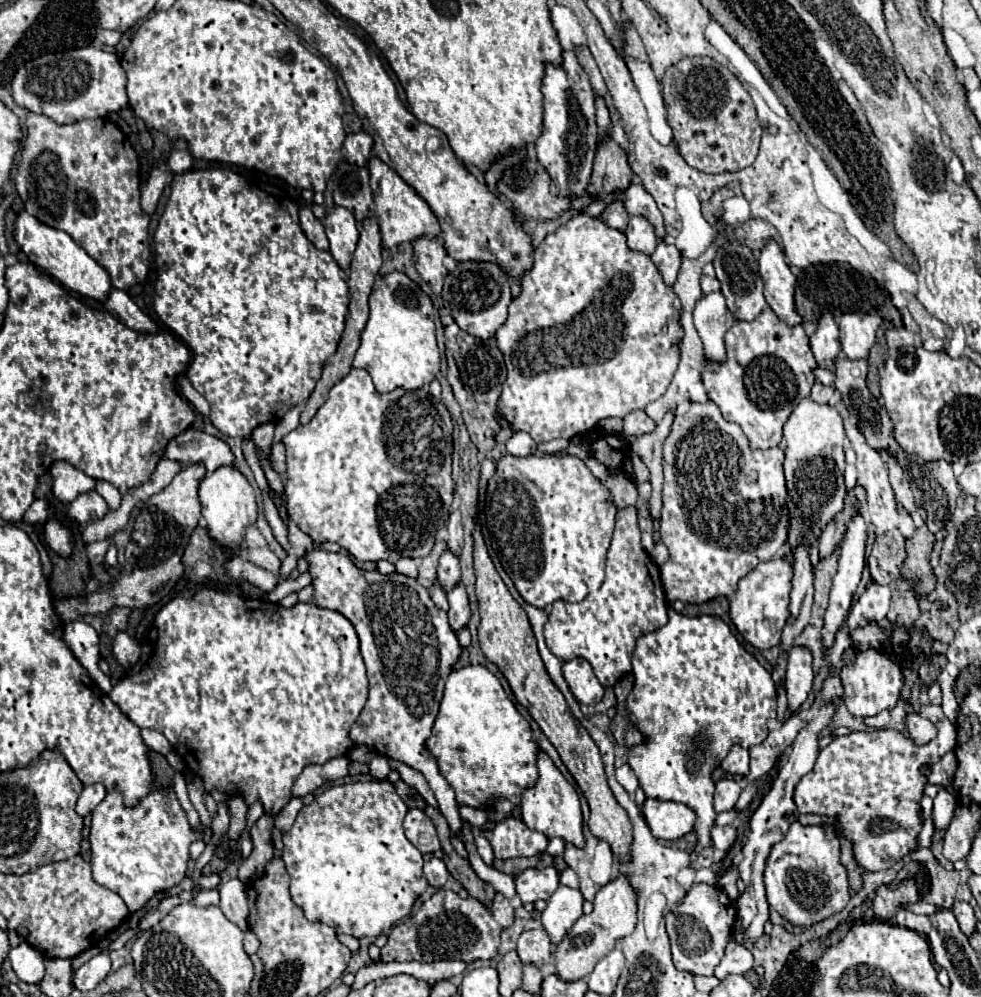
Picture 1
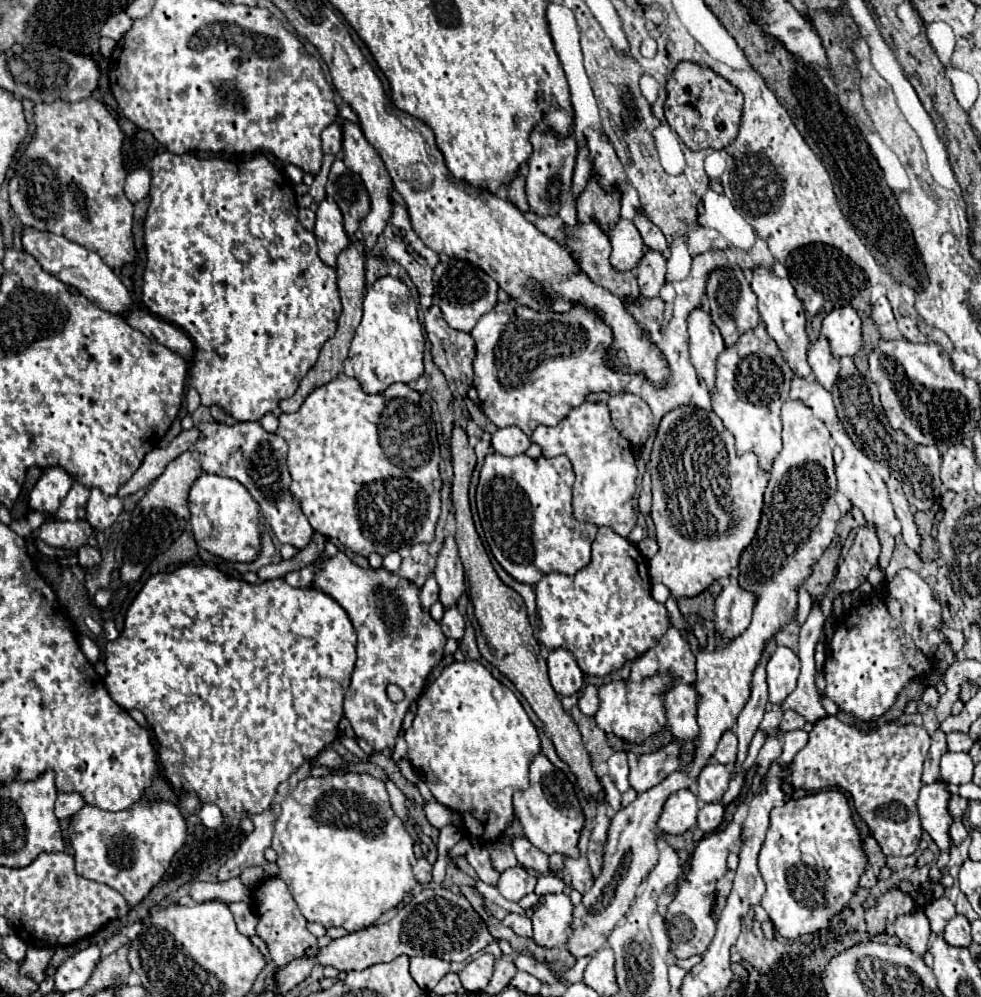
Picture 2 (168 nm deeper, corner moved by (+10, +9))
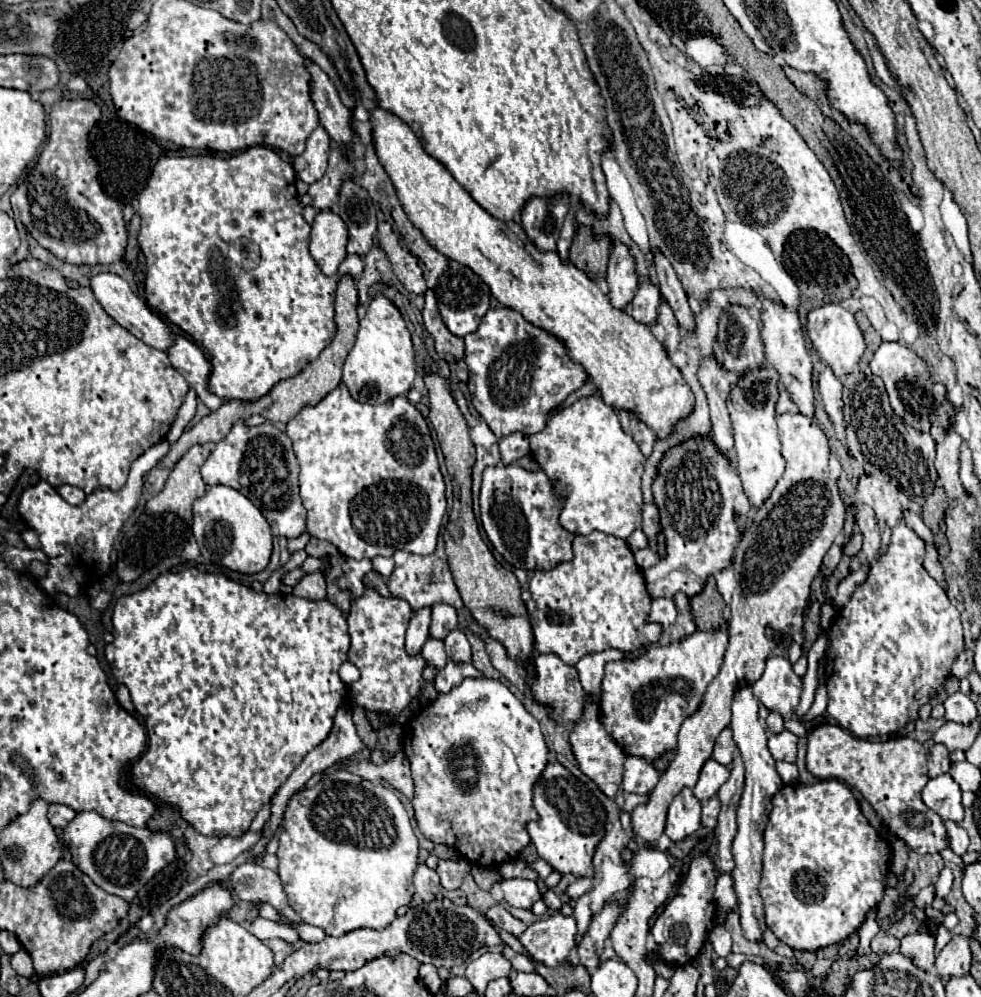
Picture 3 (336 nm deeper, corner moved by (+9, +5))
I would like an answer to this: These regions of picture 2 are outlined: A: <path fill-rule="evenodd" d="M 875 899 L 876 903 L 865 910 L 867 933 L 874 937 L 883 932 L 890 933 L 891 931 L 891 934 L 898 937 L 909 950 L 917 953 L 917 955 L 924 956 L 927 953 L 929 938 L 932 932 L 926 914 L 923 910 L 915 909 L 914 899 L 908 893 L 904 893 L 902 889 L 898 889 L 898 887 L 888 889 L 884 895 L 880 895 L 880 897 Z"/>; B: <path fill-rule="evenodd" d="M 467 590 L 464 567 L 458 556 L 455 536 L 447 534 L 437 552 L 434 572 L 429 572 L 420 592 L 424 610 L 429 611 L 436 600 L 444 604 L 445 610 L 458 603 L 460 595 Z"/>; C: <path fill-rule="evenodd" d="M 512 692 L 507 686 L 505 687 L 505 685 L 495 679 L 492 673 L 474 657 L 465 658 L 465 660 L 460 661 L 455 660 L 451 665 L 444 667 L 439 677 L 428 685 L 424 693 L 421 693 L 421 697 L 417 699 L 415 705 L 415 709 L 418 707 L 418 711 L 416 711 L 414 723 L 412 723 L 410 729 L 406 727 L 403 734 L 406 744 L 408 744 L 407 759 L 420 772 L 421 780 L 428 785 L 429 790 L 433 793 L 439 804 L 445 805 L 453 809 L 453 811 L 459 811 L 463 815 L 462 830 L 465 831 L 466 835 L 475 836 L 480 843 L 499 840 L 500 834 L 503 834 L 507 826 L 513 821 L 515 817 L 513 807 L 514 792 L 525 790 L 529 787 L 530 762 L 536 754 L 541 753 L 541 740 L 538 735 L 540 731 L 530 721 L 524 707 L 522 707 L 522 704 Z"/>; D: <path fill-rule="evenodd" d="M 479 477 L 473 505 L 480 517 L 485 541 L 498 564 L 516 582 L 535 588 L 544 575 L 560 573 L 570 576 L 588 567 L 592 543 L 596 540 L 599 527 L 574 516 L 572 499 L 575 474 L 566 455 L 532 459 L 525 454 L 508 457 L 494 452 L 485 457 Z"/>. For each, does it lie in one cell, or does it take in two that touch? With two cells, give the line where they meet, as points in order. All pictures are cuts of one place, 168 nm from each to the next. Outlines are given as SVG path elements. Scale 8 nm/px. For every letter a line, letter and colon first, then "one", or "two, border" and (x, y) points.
A: two, border (915, 909), (898, 914), (892, 921), (891, 931)
B: two, border (434, 571), (435, 580), (439, 586), (439, 599)
C: one
D: one

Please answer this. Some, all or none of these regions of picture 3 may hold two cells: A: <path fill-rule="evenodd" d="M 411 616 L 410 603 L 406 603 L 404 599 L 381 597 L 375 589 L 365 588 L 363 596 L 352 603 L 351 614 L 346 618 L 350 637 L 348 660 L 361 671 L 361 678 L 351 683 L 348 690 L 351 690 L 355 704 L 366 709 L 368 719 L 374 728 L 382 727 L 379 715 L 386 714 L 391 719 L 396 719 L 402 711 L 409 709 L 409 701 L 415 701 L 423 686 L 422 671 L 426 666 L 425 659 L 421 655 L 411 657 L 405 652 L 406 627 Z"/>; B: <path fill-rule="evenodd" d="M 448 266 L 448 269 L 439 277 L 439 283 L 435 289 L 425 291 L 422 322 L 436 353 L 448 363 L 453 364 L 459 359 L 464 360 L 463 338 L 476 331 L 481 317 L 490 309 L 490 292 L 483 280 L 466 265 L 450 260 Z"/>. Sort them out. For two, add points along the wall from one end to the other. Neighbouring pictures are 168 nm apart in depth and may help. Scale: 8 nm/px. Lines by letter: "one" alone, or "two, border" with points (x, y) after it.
A: one
B: two, border (434, 290), (436, 306), (444, 325), (451, 332), (462, 338)

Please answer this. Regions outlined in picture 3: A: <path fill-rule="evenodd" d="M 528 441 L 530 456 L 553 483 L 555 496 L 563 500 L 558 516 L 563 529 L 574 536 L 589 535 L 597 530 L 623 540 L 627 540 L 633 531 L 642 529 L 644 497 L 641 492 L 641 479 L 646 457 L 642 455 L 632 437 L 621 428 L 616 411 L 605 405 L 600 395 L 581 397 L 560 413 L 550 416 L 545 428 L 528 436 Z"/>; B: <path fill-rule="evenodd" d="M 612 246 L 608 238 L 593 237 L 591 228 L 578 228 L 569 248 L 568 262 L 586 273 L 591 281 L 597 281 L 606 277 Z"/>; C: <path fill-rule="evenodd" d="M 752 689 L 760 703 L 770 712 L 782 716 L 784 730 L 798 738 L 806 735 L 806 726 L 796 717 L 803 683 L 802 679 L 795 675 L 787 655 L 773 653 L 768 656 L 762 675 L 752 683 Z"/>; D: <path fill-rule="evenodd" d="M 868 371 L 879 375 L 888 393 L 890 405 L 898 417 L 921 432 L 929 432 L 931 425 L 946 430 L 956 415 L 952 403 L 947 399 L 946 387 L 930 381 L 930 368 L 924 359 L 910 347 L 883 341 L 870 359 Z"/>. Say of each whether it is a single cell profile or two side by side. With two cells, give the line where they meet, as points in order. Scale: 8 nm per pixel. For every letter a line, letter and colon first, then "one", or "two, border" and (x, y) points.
A: one
B: one
C: one
D: one

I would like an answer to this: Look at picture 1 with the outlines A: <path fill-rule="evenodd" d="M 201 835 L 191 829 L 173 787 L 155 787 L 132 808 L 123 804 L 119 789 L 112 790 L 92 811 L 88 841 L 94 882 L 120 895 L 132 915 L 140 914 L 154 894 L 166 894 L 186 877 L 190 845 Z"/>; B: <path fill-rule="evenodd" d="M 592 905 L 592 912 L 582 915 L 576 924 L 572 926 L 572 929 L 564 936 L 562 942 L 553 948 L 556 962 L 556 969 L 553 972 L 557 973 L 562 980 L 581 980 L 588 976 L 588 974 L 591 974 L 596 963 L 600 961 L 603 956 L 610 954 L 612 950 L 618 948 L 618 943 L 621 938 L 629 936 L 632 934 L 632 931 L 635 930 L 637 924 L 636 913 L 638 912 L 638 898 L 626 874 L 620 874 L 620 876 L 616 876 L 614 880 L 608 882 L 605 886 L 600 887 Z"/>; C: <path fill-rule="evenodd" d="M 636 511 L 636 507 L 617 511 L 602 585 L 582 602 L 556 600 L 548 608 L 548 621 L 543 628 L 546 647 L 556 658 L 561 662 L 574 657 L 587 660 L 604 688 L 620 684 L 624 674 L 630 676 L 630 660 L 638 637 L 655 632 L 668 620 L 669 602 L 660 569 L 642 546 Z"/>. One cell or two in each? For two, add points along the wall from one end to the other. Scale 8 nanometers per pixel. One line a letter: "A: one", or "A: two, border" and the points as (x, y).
A: one
B: one
C: one

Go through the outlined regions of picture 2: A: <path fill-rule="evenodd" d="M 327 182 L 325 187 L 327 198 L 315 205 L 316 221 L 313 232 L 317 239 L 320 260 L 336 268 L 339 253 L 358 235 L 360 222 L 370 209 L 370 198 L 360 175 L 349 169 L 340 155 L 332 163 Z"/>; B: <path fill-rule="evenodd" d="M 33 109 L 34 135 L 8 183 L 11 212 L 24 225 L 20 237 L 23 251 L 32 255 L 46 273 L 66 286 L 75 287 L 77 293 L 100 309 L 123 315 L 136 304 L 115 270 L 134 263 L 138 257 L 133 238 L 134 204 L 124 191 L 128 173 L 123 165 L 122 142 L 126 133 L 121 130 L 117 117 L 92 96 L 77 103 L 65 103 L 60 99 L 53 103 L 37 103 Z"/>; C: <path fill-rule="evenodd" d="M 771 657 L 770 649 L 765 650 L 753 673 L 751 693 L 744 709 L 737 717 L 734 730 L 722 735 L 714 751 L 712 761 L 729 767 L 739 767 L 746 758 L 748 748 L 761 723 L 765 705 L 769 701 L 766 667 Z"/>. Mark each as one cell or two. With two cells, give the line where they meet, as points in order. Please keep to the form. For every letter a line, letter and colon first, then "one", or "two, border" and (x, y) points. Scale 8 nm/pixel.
A: two, border (326, 198), (330, 198), (339, 209), (343, 228), (350, 240)
B: two, border (24, 226), (61, 234), (93, 250), (114, 270)
C: two, border (734, 730), (737, 747), (736, 765)

